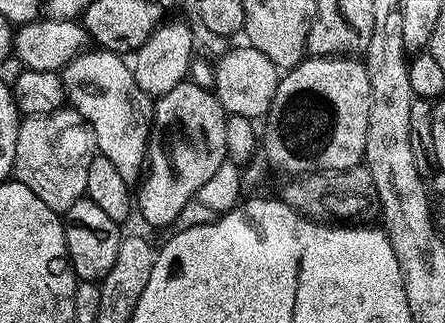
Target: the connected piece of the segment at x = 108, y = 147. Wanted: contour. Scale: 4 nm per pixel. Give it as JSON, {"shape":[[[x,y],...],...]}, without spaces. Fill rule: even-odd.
{"shape":[[[91,47],[78,53],[61,70],[61,76],[63,78],[63,89],[67,93],[66,104],[70,108],[76,109],[90,125],[95,136],[96,150],[102,157],[109,159],[109,163],[113,163],[113,167],[117,167],[121,179],[125,179],[128,183],[135,183],[140,180],[147,160],[147,141],[151,138],[153,101],[146,93],[139,90],[132,66],[128,62],[126,65],[123,61],[126,60],[118,53],[110,53],[108,49]]]}

